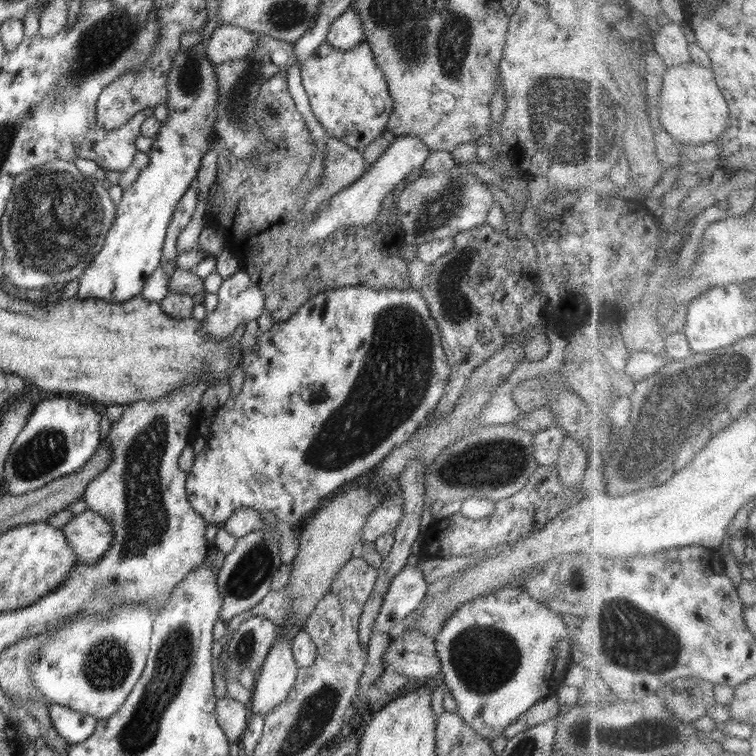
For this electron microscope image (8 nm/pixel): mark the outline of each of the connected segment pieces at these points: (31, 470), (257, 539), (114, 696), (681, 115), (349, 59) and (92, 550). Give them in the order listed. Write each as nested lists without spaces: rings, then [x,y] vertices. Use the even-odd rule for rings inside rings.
[[[68,395],[36,404],[5,462],[3,476],[8,480],[7,492],[11,495],[26,494],[81,470],[100,446],[102,420],[92,406],[77,403]]]
[[[252,532],[242,536],[242,538],[236,541],[235,547],[224,557],[223,565],[217,572],[217,583],[219,593],[221,594],[223,605],[219,614],[219,619],[226,624],[233,616],[240,614],[241,612],[249,611],[254,608],[271,590],[272,578],[274,574],[278,572],[281,565],[280,556],[280,543],[276,538],[272,536],[266,536],[262,532]]]
[[[138,603],[115,608],[113,615],[107,619],[94,615],[76,617],[41,646],[37,659],[28,666],[34,686],[52,705],[71,708],[98,721],[110,718],[125,703],[146,667],[155,617],[148,607]]]
[[[692,61],[667,68],[660,98],[663,125],[682,145],[715,142],[727,131],[731,119],[730,103],[712,67]]]
[[[366,42],[358,44],[356,48],[352,48],[348,52],[324,43],[322,46],[318,46],[313,56],[302,61],[300,70],[301,81],[309,96],[311,109],[320,124],[326,129],[327,136],[338,137],[344,144],[350,145],[356,150],[363,150],[387,130],[387,122],[391,117],[394,102],[389,93],[384,73]]]
[[[88,509],[72,515],[62,528],[62,533],[77,556],[78,563],[98,562],[114,540],[110,523],[104,516]]]

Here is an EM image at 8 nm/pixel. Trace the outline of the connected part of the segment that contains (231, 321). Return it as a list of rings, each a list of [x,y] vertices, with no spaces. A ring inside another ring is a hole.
[[[244,270],[223,280],[217,294],[217,308],[203,320],[205,338],[229,338],[240,324],[257,319],[265,308],[263,292]]]

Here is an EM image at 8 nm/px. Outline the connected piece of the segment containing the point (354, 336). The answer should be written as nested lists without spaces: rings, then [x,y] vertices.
[[[358,285],[333,288],[311,296],[288,320],[275,321],[271,329],[260,332],[255,346],[244,352],[239,366],[242,366],[246,376],[240,395],[230,395],[227,403],[212,414],[209,430],[213,438],[207,440],[200,454],[196,454],[194,466],[187,474],[185,489],[192,508],[198,511],[208,525],[222,526],[235,510],[251,508],[270,520],[284,522],[292,527],[299,519],[310,514],[322,498],[336,494],[354,482],[367,479],[394,448],[412,439],[422,421],[440,402],[451,371],[441,343],[438,327],[419,288],[373,289]]]

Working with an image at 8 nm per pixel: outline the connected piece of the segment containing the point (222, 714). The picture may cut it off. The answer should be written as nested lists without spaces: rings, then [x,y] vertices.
[[[230,697],[218,698],[215,706],[220,728],[230,743],[237,742],[240,734],[246,730],[250,710],[248,706]]]

